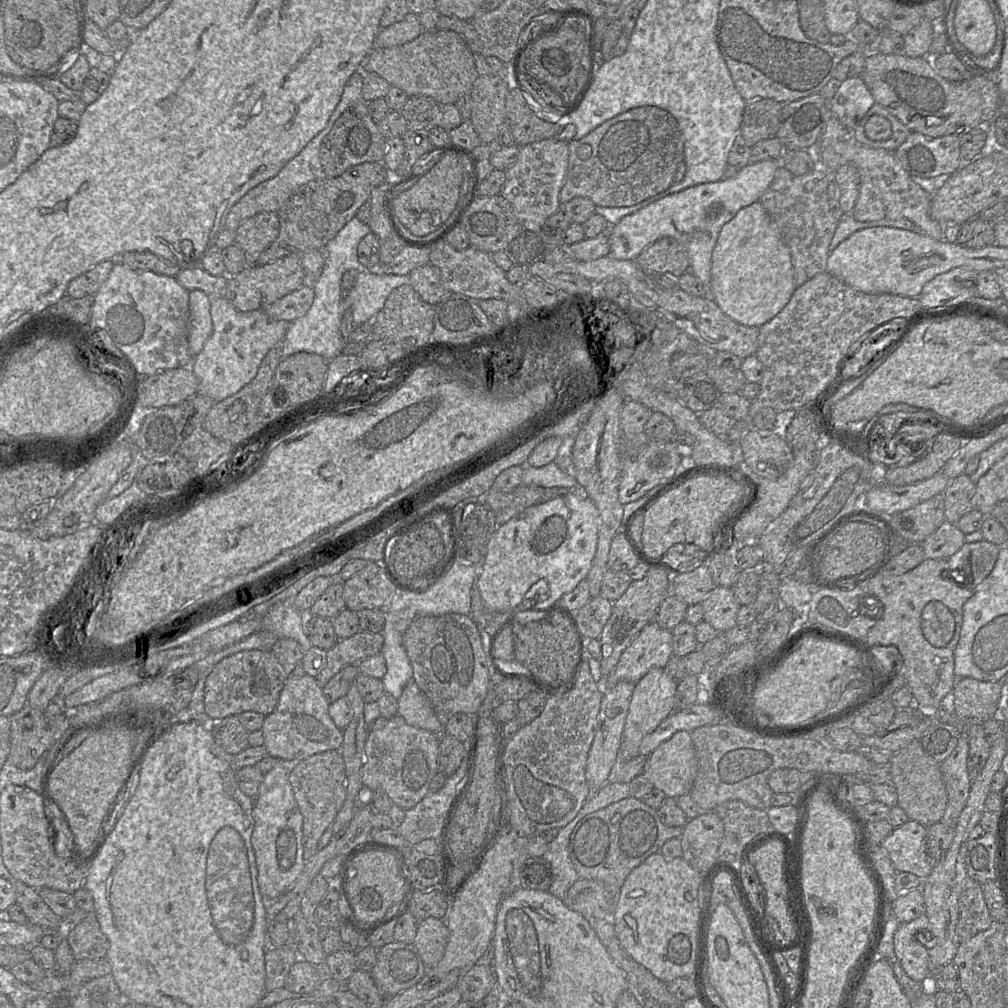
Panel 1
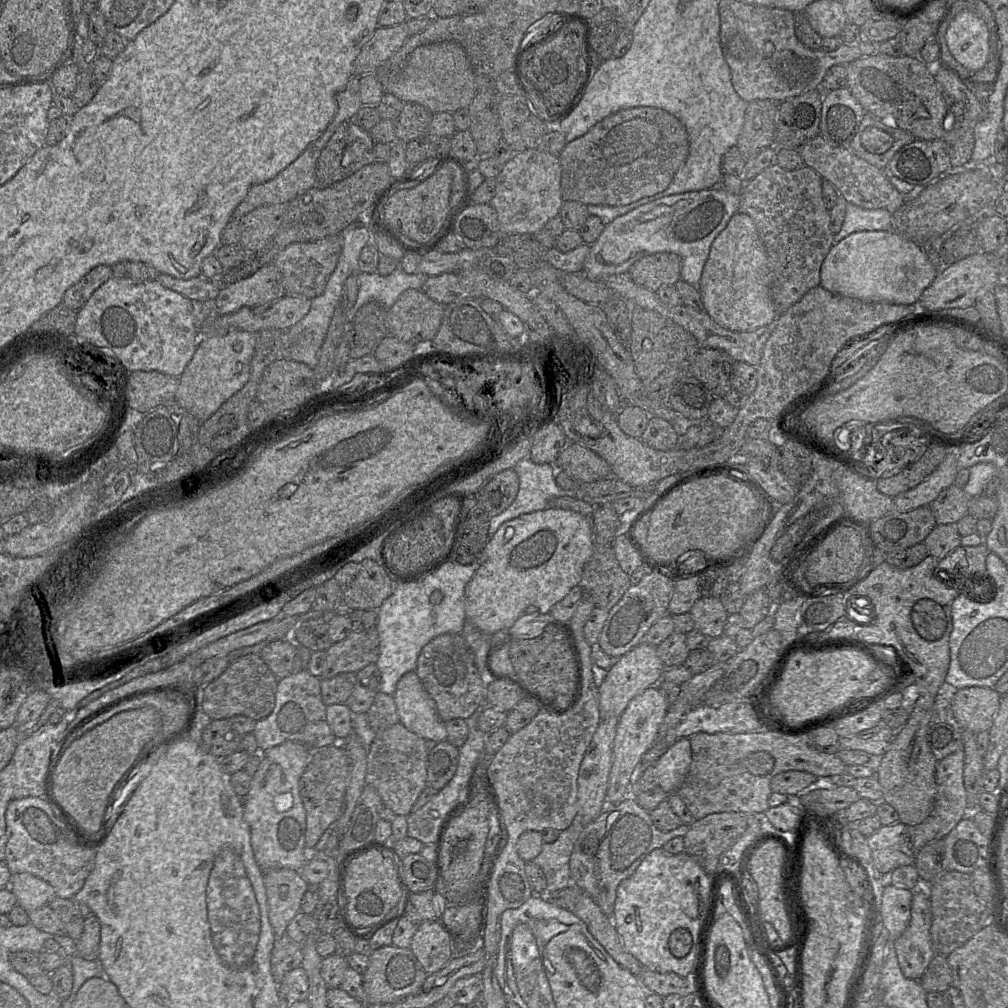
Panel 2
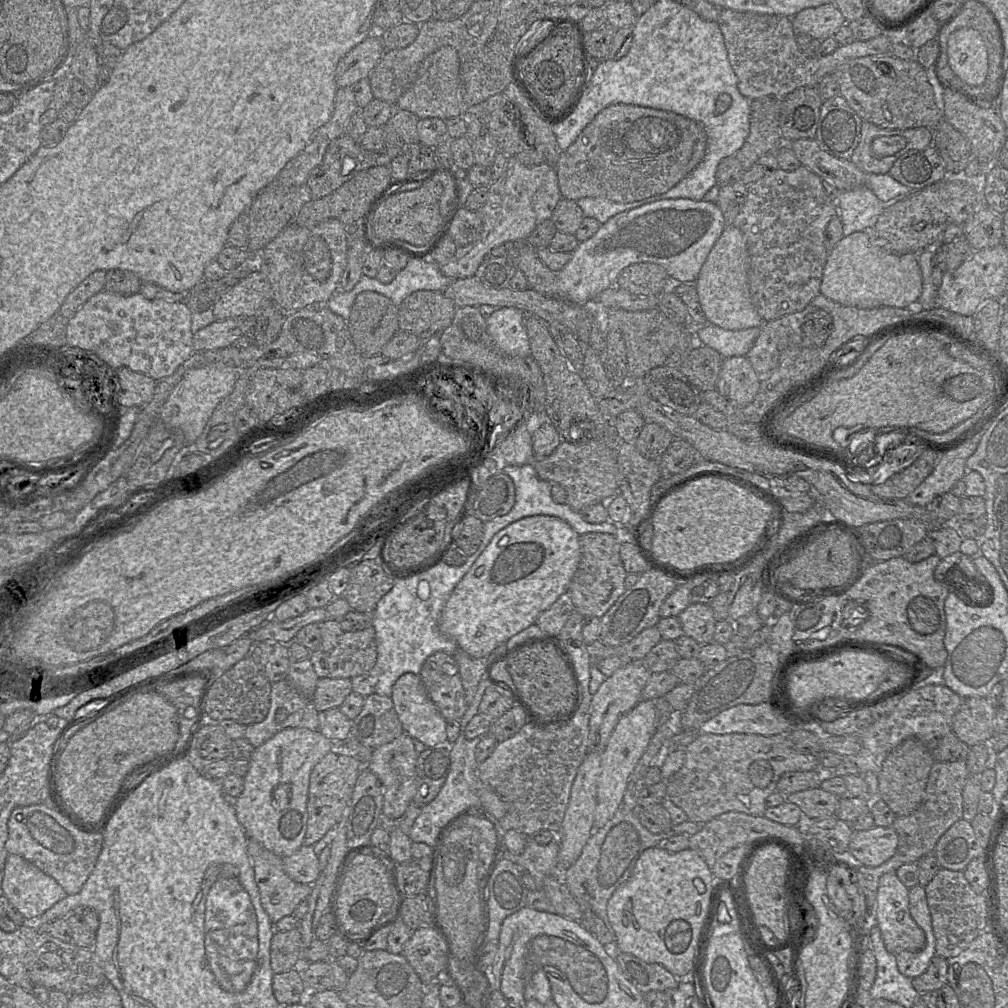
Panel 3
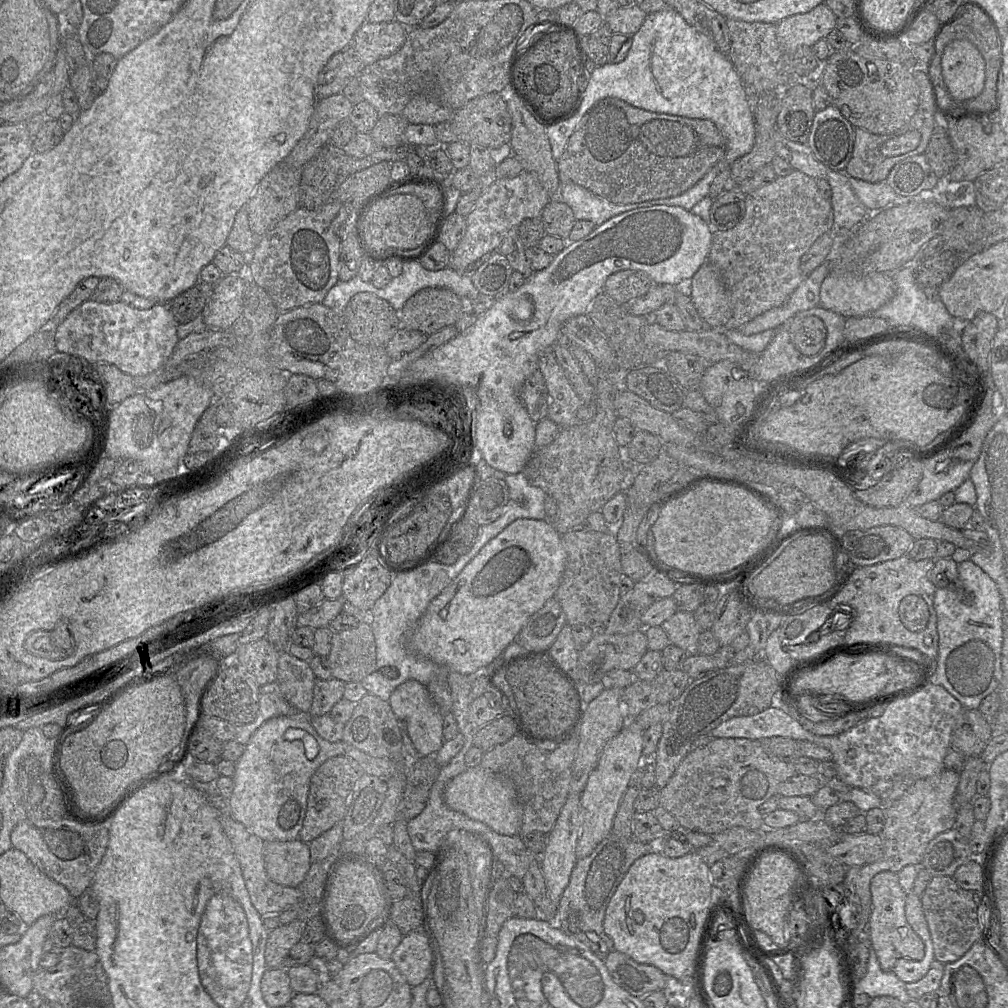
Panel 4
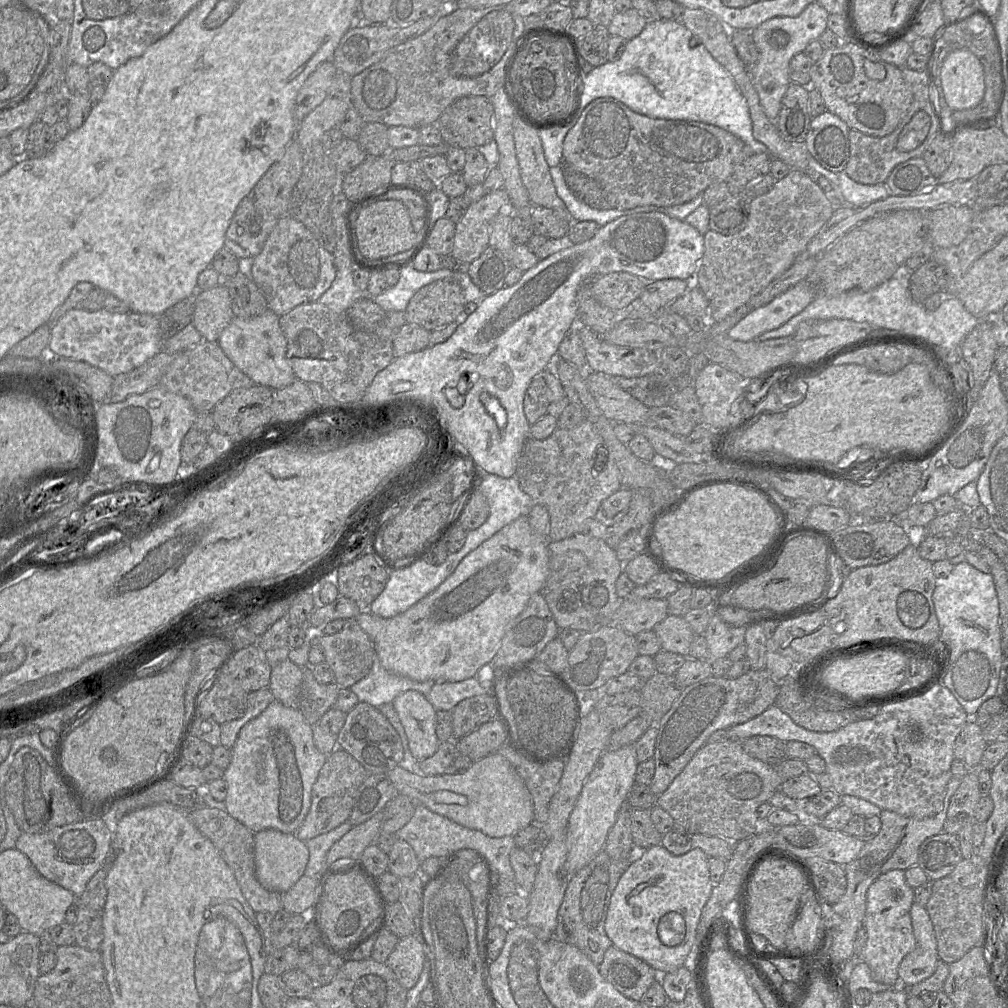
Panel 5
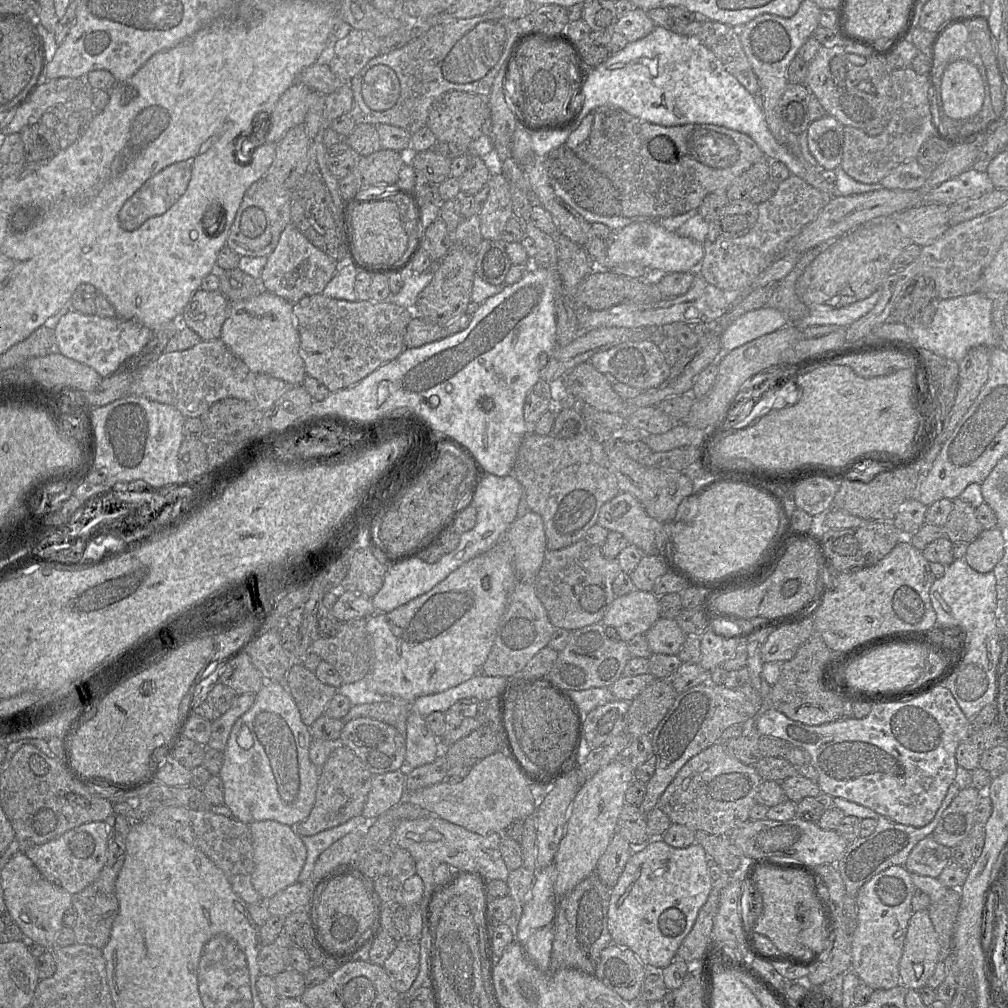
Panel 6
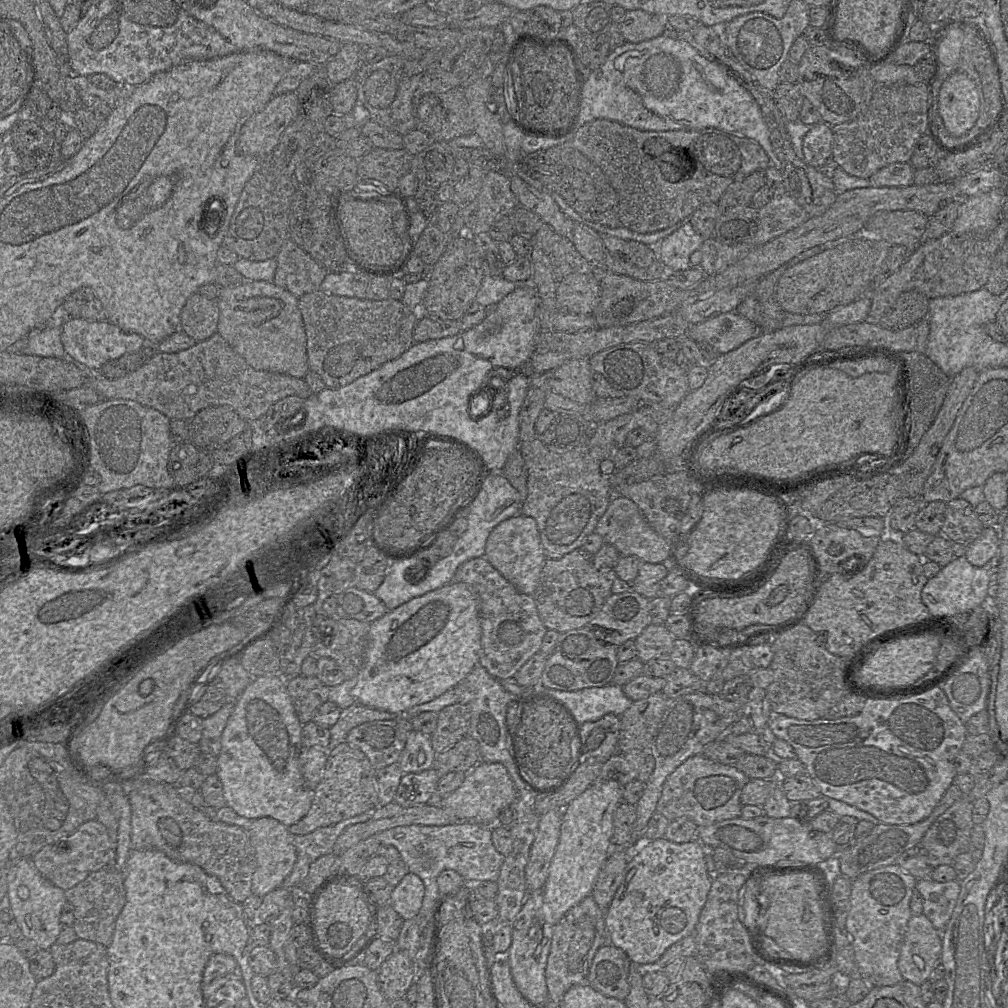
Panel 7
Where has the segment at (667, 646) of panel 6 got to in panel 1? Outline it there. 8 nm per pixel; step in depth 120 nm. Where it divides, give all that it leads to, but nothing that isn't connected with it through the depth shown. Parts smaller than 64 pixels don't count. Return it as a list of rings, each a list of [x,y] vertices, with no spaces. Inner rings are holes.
[[[716,586],[701,604],[703,621],[720,633],[725,633],[737,625],[736,618],[741,605],[730,587]]]

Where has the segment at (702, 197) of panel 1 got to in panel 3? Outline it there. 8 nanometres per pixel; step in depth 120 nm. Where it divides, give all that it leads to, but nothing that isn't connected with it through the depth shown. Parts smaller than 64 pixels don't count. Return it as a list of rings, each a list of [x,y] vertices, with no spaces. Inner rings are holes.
[[[664,199],[619,213],[602,224],[591,238],[579,243],[571,253],[569,262],[559,272],[554,272],[558,280],[558,296],[555,297],[599,311],[594,305],[595,297],[614,287],[623,269],[642,262],[661,265],[671,278],[682,283],[695,283],[709,252],[724,229],[725,219],[718,205],[704,200]]]

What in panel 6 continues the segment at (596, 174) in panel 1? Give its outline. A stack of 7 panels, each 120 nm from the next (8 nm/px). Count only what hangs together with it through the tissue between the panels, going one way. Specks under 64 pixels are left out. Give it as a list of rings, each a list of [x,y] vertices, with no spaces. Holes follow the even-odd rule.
[[[615,106],[593,109],[567,138],[566,145],[585,163],[608,178],[619,195],[621,216],[663,218],[697,209],[704,197],[726,188],[765,154],[747,135],[714,124],[662,126],[630,115]]]

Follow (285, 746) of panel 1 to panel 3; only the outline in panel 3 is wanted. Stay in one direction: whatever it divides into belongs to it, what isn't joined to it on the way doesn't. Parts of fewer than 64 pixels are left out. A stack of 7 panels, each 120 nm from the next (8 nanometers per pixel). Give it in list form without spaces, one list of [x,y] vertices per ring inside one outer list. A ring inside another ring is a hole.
[[[287,679],[274,682],[267,716],[262,722],[247,725],[245,738],[256,748],[286,728],[319,731],[318,713],[312,698],[299,693]]]

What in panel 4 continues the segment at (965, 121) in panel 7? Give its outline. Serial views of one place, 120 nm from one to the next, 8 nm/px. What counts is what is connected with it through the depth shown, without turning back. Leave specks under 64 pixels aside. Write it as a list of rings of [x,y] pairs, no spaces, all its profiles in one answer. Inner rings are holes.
[[[968,40],[950,42],[944,50],[941,77],[951,97],[966,101],[984,89],[985,60],[978,48]]]

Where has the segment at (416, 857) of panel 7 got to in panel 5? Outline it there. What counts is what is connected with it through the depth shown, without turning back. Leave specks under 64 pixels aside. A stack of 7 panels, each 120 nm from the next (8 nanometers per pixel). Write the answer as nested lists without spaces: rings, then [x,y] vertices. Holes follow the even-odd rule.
[[[417,804],[414,814],[407,824],[395,833],[396,838],[406,841],[414,850],[419,862],[429,858],[445,858],[452,861],[453,855],[463,849],[471,849],[479,854],[479,859],[488,863],[491,871],[499,876],[515,880],[515,874],[510,863],[510,853],[517,847],[512,836],[493,838],[479,830],[462,826],[438,813],[429,810],[423,804]]]

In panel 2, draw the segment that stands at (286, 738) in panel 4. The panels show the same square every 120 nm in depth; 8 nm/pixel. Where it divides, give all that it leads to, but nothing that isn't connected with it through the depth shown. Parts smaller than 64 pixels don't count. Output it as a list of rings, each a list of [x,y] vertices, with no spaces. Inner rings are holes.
[[[285,741],[260,753],[260,765],[252,776],[248,794],[242,798],[243,816],[250,827],[250,842],[254,857],[263,871],[274,868],[299,871],[305,864],[309,853],[313,852],[313,849],[307,849],[305,845],[306,813],[299,794],[299,780],[311,757],[311,751],[301,743]]]

